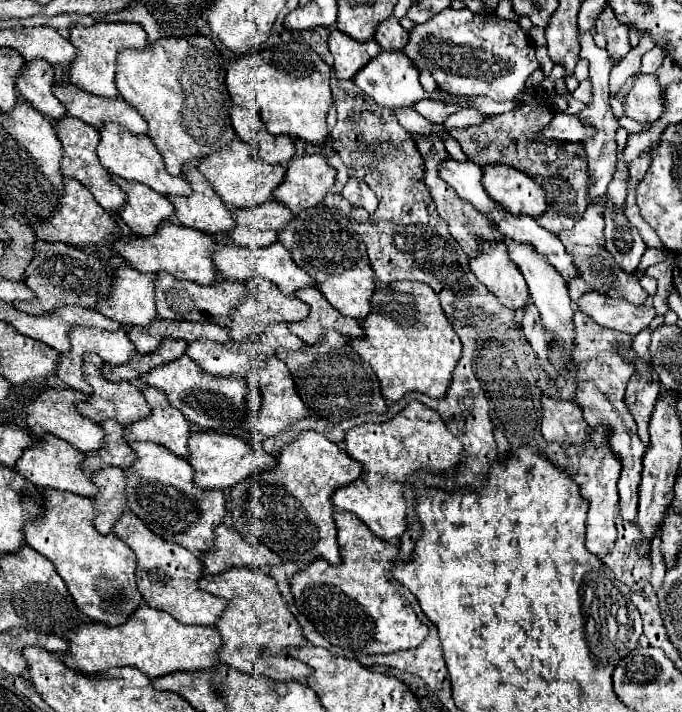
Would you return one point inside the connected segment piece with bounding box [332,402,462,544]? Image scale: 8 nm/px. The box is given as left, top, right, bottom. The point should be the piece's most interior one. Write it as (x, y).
(390, 452)

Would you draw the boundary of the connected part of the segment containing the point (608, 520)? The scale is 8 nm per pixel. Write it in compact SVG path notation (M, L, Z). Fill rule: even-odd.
M596 426L588 428L590 440L584 446L566 446L564 454L568 456L568 474L572 480L580 486L582 496L590 502L588 520L586 520L586 548L596 558L602 558L608 554L616 542L616 514L618 514L618 490L616 482L620 478L620 460L616 458L616 452L608 444L610 428Z

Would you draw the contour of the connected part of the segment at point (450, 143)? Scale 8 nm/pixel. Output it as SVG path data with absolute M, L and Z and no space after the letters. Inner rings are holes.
M446 136L444 138L444 144L446 144L446 150L448 150L448 154L456 160L456 162L466 162L466 160L470 160L464 152L462 152L462 148L460 148L460 144L454 140L454 138L450 138L450 136Z

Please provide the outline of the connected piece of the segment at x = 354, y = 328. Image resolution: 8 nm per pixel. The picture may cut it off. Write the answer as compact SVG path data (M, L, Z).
M318 288L296 290L294 296L300 298L302 302L306 302L310 308L308 318L304 318L304 322L288 324L290 332L296 334L302 342L318 344L320 338L328 330L338 330L346 338L362 338L364 336L360 322L356 318L342 316L334 306L330 306L330 302L322 296L322 292Z

